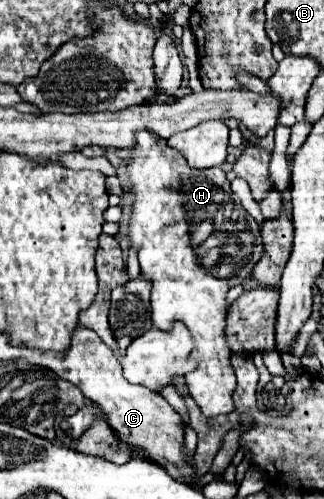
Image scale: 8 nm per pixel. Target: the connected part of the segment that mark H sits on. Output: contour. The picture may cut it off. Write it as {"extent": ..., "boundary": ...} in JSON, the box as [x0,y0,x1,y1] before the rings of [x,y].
{"extent":[126,131,262,417],"boundary":[[[142,131],[136,135],[136,145],[130,149],[126,169],[130,181],[128,193],[132,197],[126,237],[130,247],[138,249],[142,275],[152,283],[152,323],[164,331],[172,327],[172,321],[182,321],[188,327],[194,339],[194,351],[190,355],[196,361],[196,369],[186,375],[188,393],[196,399],[206,417],[230,413],[230,409],[234,411],[232,393],[236,387],[236,377],[230,365],[230,347],[224,339],[224,317],[228,309],[226,293],[234,285],[234,279],[242,281],[248,277],[254,263],[262,257],[258,223],[230,191],[230,181],[220,167],[202,171],[190,169],[184,157],[152,131]]]}

